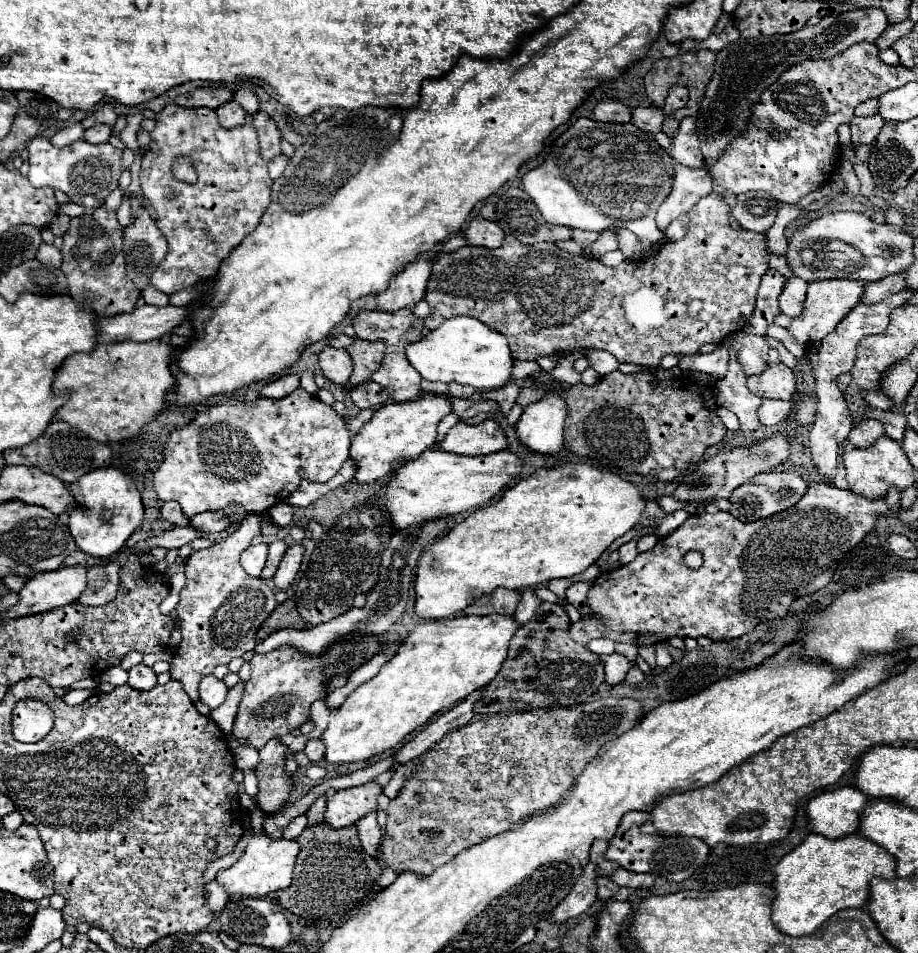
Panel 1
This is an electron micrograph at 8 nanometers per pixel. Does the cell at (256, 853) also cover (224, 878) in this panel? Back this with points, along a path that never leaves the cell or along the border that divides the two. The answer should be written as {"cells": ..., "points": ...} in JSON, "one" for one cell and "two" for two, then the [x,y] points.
{"cells":"one","points":[[241,868]]}

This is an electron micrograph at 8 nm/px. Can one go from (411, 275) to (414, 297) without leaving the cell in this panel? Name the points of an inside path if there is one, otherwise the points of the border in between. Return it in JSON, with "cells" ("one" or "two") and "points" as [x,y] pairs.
{"cells":"one","points":[[416,286]]}

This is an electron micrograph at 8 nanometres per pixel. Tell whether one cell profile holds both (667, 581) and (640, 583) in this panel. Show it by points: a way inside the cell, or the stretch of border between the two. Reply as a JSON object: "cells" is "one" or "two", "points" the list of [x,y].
{"cells":"one","points":[[640,582]]}

